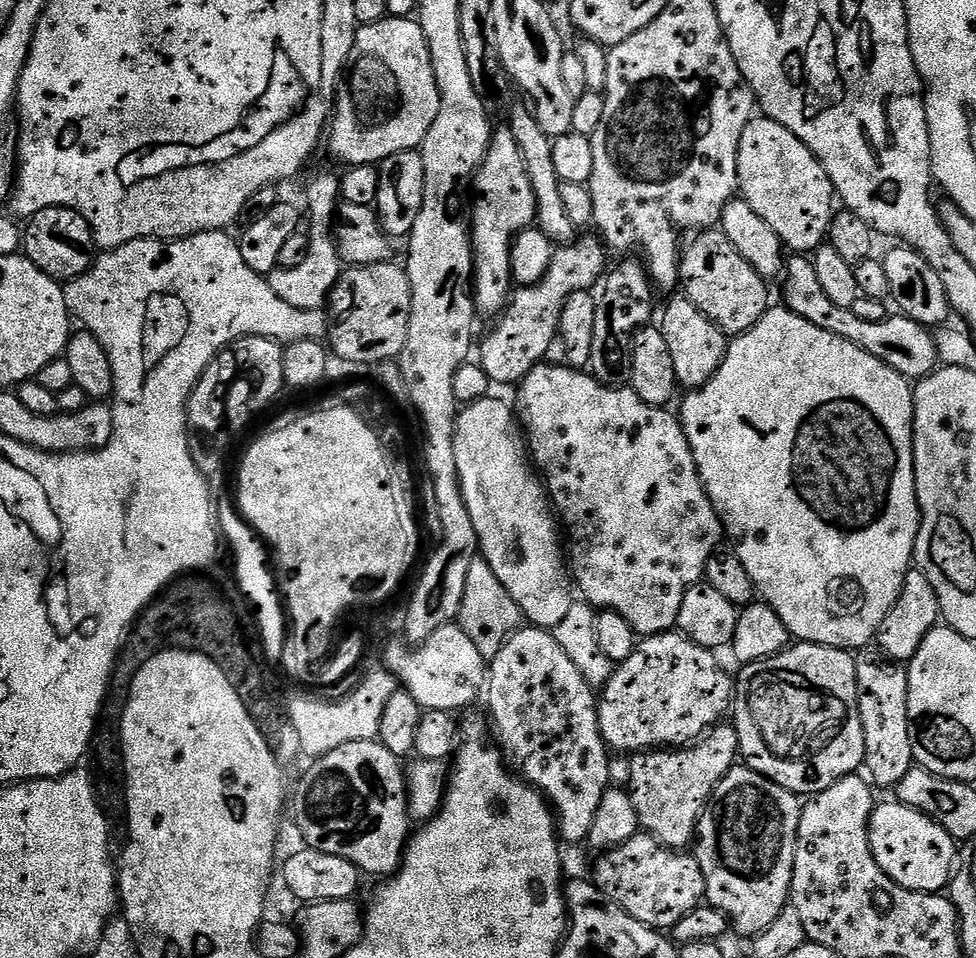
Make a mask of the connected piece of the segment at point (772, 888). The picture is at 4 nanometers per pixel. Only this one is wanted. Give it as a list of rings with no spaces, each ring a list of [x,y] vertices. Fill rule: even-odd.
[[[737,766],[729,770],[712,791],[712,799],[696,823],[694,855],[702,870],[707,903],[727,916],[734,932],[736,928],[740,936],[762,935],[784,908],[789,907],[801,811],[802,800],[796,793],[767,780],[753,768]]]

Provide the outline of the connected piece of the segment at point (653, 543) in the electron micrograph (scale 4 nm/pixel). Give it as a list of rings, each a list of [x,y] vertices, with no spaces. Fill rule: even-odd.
[[[541,362],[536,365],[534,370],[530,370],[530,374],[526,374],[526,378],[519,385],[516,400],[514,399],[514,408],[518,413],[518,424],[522,429],[523,435],[526,437],[526,447],[530,453],[531,463],[534,465],[537,473],[542,477],[542,483],[546,489],[547,495],[550,497],[550,503],[554,509],[555,515],[562,521],[563,527],[566,529],[566,536],[572,539],[572,552],[570,548],[570,576],[574,581],[575,587],[578,589],[585,601],[591,604],[593,608],[597,610],[611,610],[622,614],[622,618],[626,618],[626,622],[630,622],[630,626],[641,637],[657,636],[660,632],[671,632],[677,627],[676,619],[678,618],[678,610],[682,610],[682,598],[686,594],[686,590],[690,590],[690,586],[701,583],[704,580],[704,571],[706,570],[706,562],[712,557],[712,555],[721,547],[720,536],[722,540],[722,525],[720,523],[720,515],[716,512],[716,507],[712,505],[712,499],[709,498],[707,490],[704,488],[704,484],[700,481],[700,475],[696,469],[696,463],[694,462],[694,454],[690,450],[690,442],[686,438],[684,428],[680,425],[679,419],[675,415],[671,416],[671,411],[668,408],[655,408],[650,406],[646,402],[642,402],[642,398],[638,398],[638,394],[634,394],[634,390],[631,386],[625,387],[608,387],[604,384],[600,384],[595,377],[584,370],[577,370],[569,368],[563,363],[557,362],[557,364],[548,364],[549,362]]]

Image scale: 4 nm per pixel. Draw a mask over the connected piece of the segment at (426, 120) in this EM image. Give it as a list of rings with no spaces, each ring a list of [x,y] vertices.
[[[385,18],[366,24],[360,27],[354,42],[354,50],[350,50],[350,58],[348,59],[348,67],[344,69],[343,77],[335,89],[336,92],[336,117],[331,117],[330,131],[326,136],[326,144],[328,140],[328,148],[344,163],[344,166],[355,166],[357,164],[379,165],[380,161],[390,158],[390,154],[398,154],[399,152],[410,152],[419,149],[423,144],[426,134],[430,130],[430,126],[434,122],[434,118],[438,114],[438,106],[440,105],[440,95],[438,94],[438,86],[434,82],[434,66],[430,62],[430,50],[426,46],[426,38],[422,34],[419,23],[415,19],[393,20]]]

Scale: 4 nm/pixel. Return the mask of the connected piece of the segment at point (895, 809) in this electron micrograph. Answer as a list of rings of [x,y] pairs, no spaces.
[[[899,802],[877,803],[868,823],[870,850],[882,870],[898,886],[915,892],[943,893],[958,860],[958,844],[937,820]]]

